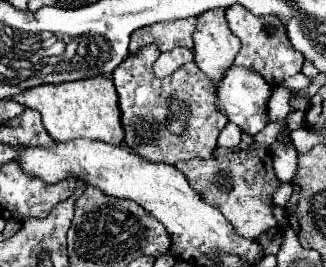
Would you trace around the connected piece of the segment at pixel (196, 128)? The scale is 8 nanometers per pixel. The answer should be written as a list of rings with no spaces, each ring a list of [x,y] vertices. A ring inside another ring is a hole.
[[[146,45],[138,53],[130,53],[120,67],[112,71],[112,79],[116,85],[116,91],[120,93],[120,109],[124,113],[124,131],[126,131],[126,143],[138,151],[140,157],[150,161],[162,161],[168,165],[176,165],[178,161],[202,157],[208,159],[216,149],[216,139],[224,125],[228,123],[228,117],[218,111],[216,107],[216,87],[212,81],[198,69],[196,63],[192,67],[176,71],[164,79],[158,79],[152,71],[152,65],[160,57],[160,49],[156,45]],[[180,97],[186,101],[192,109],[192,117],[188,121],[188,129],[180,137],[168,135],[166,119],[170,117],[170,99]]]

